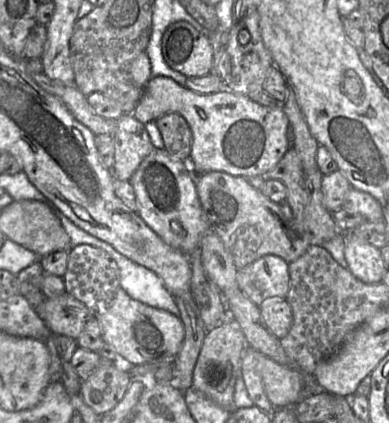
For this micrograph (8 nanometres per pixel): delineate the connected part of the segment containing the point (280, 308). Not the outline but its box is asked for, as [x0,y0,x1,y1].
[259,298,292,339]

